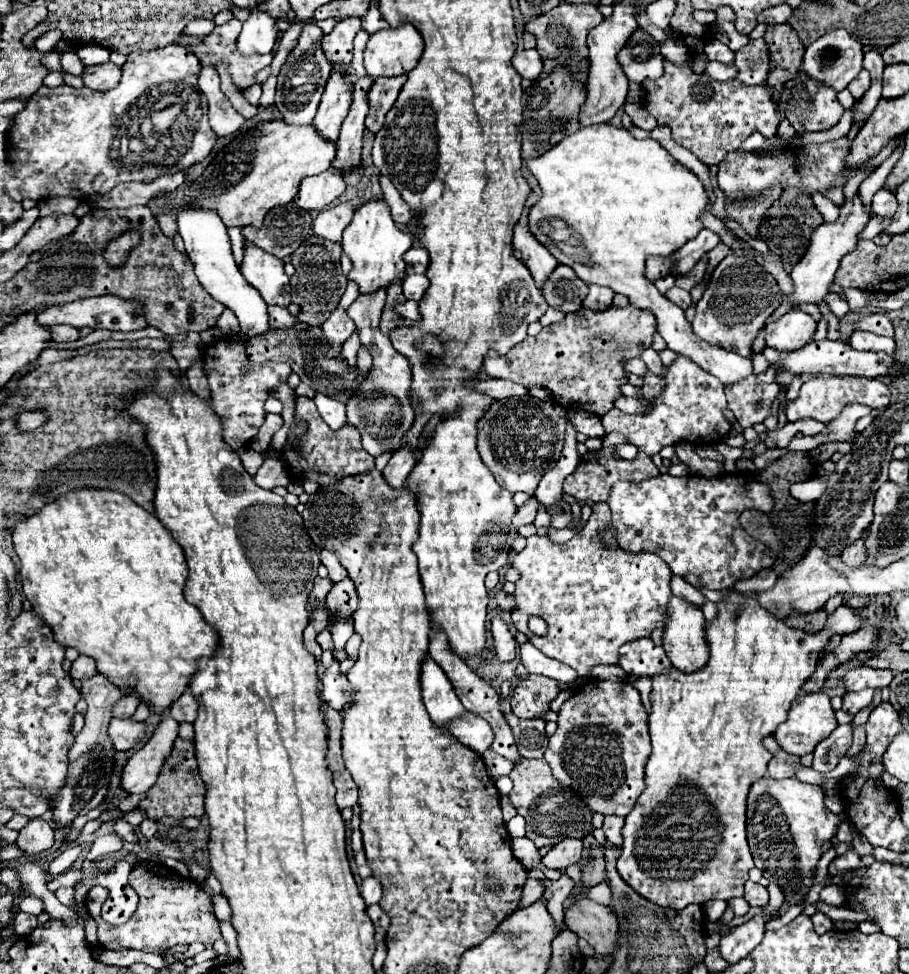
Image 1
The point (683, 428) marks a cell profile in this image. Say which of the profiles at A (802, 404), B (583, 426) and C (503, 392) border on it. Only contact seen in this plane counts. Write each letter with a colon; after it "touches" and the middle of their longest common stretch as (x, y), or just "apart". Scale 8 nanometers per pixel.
A: apart
B: touches (602, 425)
C: apart

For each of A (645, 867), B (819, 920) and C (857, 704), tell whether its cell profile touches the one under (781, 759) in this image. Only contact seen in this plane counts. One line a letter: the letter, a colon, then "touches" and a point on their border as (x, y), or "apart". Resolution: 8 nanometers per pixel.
A: touches (769, 751)
B: apart
C: apart

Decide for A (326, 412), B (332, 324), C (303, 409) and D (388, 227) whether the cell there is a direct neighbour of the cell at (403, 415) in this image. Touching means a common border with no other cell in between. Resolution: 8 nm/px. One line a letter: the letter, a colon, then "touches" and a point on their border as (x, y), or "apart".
A: touches (345, 414)
B: touches (348, 313)
C: touches (361, 440)
D: touches (373, 292)

